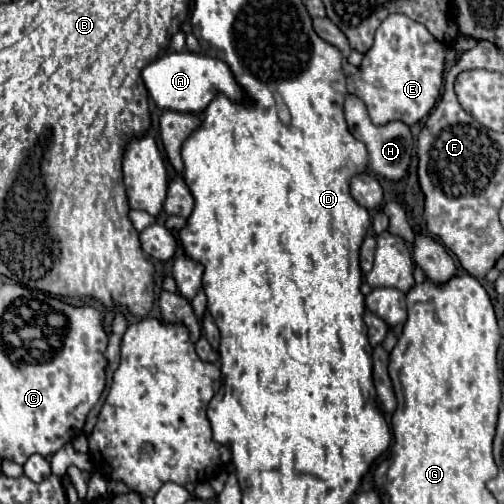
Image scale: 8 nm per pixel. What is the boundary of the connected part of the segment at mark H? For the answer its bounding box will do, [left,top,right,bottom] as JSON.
[345,94,415,182]

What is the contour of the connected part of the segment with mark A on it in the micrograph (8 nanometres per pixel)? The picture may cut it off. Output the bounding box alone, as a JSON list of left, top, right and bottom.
[141,50,243,112]

